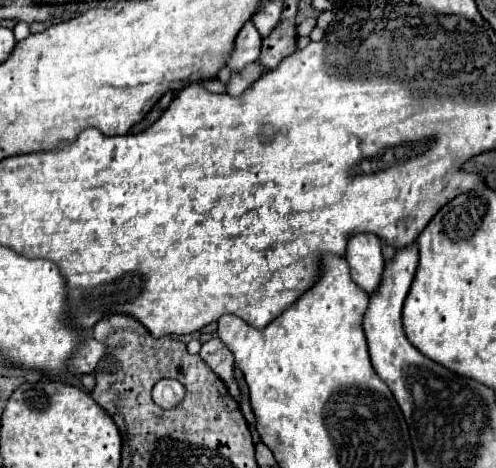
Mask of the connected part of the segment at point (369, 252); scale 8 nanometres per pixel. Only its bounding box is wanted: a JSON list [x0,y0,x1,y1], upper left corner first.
[345,233,385,295]

